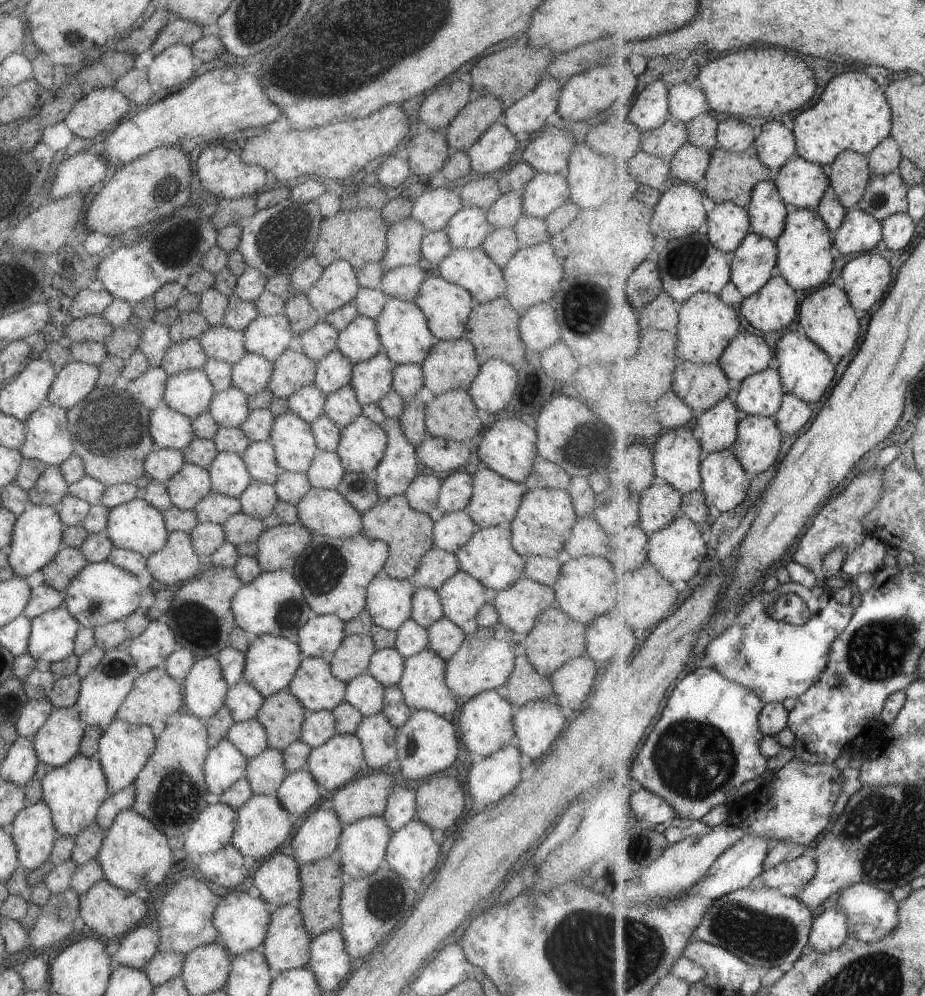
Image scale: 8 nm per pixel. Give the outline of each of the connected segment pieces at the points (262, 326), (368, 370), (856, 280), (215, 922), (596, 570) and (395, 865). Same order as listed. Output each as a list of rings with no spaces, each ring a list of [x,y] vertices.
[[[282,313],[255,317],[242,330],[245,353],[261,355],[272,363],[289,344],[292,332],[287,318]]]
[[[379,351],[375,356],[351,367],[348,384],[360,405],[376,403],[391,388],[391,371],[395,366]]]
[[[869,251],[851,259],[841,271],[843,289],[862,318],[875,311],[873,306],[885,298],[893,282],[889,260],[875,252]]]
[[[236,889],[230,890],[226,896],[222,897],[213,911],[211,922],[218,934],[217,941],[225,947],[232,958],[242,952],[259,948],[267,932],[270,914],[261,899],[253,898],[246,892]]]
[[[605,557],[570,558],[560,564],[559,578],[552,584],[554,590],[553,606],[571,620],[587,626],[599,615],[609,613],[613,606],[613,572],[611,563]]]
[[[411,819],[401,828],[391,833],[391,838],[386,846],[383,862],[403,878],[413,880],[417,884],[426,881],[434,872],[439,860],[439,844],[431,837],[431,829],[420,820]]]

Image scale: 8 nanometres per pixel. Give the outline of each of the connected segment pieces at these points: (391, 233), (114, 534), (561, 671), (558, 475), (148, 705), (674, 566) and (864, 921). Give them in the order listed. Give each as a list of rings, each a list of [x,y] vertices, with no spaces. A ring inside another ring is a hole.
[[[409,217],[389,225],[386,232],[386,249],[379,264],[383,270],[397,265],[415,265],[420,256],[424,228]]]
[[[136,497],[108,510],[107,524],[103,531],[113,547],[138,552],[141,556],[149,556],[159,550],[165,544],[168,535],[162,513],[149,506],[143,499]]]
[[[579,656],[564,662],[551,674],[548,674],[552,694],[549,701],[561,708],[575,710],[585,700],[591,690],[596,675],[599,673],[597,664],[590,658]]]
[[[536,458],[523,484],[526,490],[535,487],[566,490],[570,476],[555,463]]]
[[[163,666],[153,667],[133,680],[131,688],[121,701],[121,704],[119,704],[114,718],[137,726],[149,725],[154,720],[159,720],[159,722],[164,723],[170,714],[179,710],[181,701],[181,685],[165,672]]]
[[[683,516],[675,519],[669,526],[662,528],[660,531],[649,534],[648,540],[648,560],[659,572],[670,580],[683,580],[689,582],[701,568],[701,562],[707,556],[707,544],[703,540],[703,533],[697,528],[697,523]]]
[[[857,883],[846,888],[837,900],[848,916],[848,931],[857,940],[866,943],[883,939],[893,929],[896,929],[900,920],[900,904],[891,896],[891,893],[867,883]]]

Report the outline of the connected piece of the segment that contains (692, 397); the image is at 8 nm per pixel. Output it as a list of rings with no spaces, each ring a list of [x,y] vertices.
[[[680,360],[674,372],[672,390],[696,413],[709,410],[732,395],[729,377],[718,362]]]

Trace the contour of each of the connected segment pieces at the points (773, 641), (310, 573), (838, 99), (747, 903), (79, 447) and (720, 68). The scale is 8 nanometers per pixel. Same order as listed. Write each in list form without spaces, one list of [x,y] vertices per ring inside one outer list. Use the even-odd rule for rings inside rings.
[[[789,580],[786,583],[779,583],[773,590],[763,590],[759,594],[755,594],[747,604],[744,604],[744,609],[736,616],[735,622],[708,644],[705,658],[710,662],[711,667],[721,673],[721,676],[756,692],[757,696],[760,696],[766,704],[785,702],[787,698],[797,700],[826,671],[832,644],[849,626],[855,614],[856,608],[849,604],[839,604],[833,598],[833,593],[834,589],[823,583],[809,588]],[[786,594],[798,594],[807,603],[809,620],[806,625],[791,625],[783,621],[776,621],[766,613],[769,606]]]
[[[360,532],[344,539],[314,535],[287,570],[301,587],[304,601],[315,615],[335,615],[347,623],[364,609],[365,587],[375,575],[381,573],[387,553],[386,542],[365,538]]]
[[[845,72],[829,81],[818,102],[794,118],[796,156],[828,169],[843,151],[868,155],[892,134],[892,108],[881,86],[865,72]]]
[[[760,885],[759,888],[739,889],[714,901],[694,932],[693,938],[696,941],[707,941],[726,948],[742,958],[747,964],[763,966],[770,970],[773,967],[781,966],[781,964],[794,964],[799,960],[801,952],[809,944],[814,923],[811,911],[812,908],[809,908],[805,901],[799,900],[799,897],[792,893],[783,893],[779,889],[772,889],[763,885]]]
[[[94,388],[83,400],[66,410],[68,433],[74,446],[73,454],[82,462],[84,475],[99,481],[105,487],[117,483],[134,483],[143,474],[143,461],[153,444],[147,432],[150,410],[126,390]]]
[[[746,48],[734,54],[725,55],[707,63],[694,79],[695,84],[699,85],[708,98],[711,109],[731,114],[731,116],[765,118],[767,122],[780,120],[780,117],[783,119],[783,114],[789,114],[807,106],[817,94],[817,81],[815,72],[809,68],[809,64],[805,64],[801,58],[781,48],[777,50],[775,48]]]

